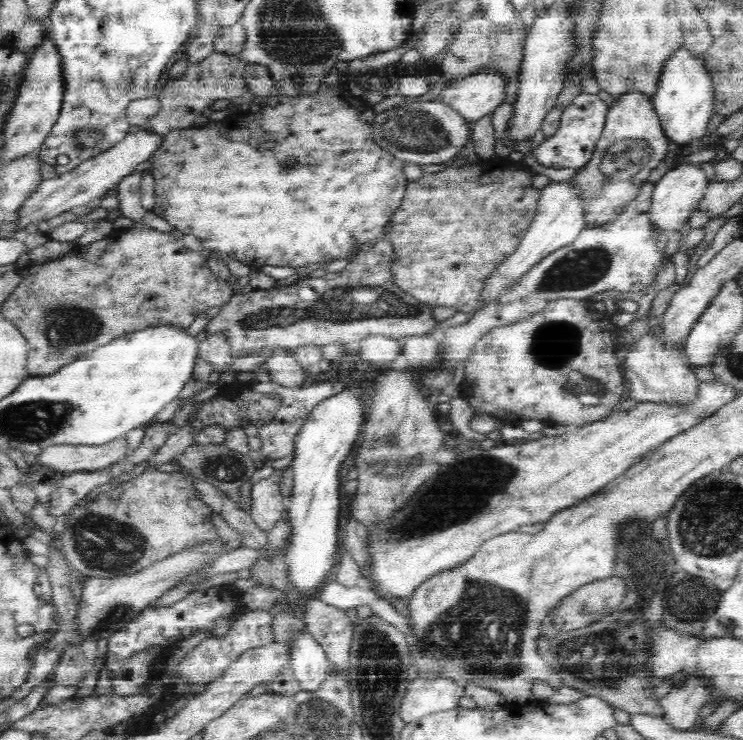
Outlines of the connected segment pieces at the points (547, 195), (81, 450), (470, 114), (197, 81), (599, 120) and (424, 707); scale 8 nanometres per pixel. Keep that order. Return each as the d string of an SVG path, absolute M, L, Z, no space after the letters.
M573 179L562 182L548 182L540 191L537 200L537 211L529 229L525 232L516 252L510 256L505 264L486 280L484 288L484 302L495 299L495 296L505 289L517 276L520 276L536 259L544 256L548 251L568 244L586 225L586 191Z
M120 436L106 444L50 444L33 455L33 461L59 473L94 470L116 463L128 450L128 438Z
M486 65L475 73L444 81L439 97L468 122L473 122L506 104L508 82L510 77L504 71Z
M217 52L202 60L200 64L190 65L180 79L169 81L156 95L159 100L158 114L139 125L140 131L163 137L170 131L192 127L195 118L201 113L208 112L209 105L218 99L234 99L245 93L244 69L244 64L237 59L236 55L230 56Z
M579 93L568 106L563 109L559 128L550 137L546 137L537 147L530 148L530 156L539 163L554 169L580 169L592 158L597 140L602 132L608 104L597 94Z
M416 678L407 685L400 706L400 716L405 724L422 720L427 714L460 707L465 687L448 678Z

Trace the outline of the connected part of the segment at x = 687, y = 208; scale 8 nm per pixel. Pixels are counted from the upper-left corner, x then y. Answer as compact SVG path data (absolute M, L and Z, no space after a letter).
M680 160L664 176L660 176L653 190L652 208L650 208L652 219L658 223L658 227L668 232L680 230L684 221L688 220L691 213L698 209L701 196L704 196L708 183L709 180L702 170L702 162Z

